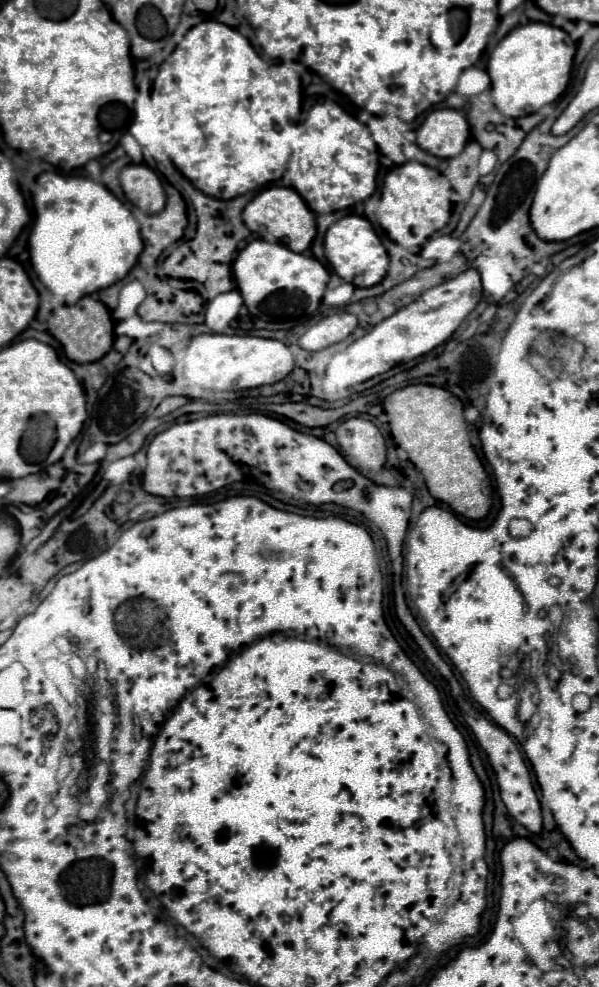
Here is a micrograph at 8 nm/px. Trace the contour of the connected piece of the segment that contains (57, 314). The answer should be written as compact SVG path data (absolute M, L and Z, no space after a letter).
M83 296L77 304L55 310L47 320L47 330L61 344L63 354L73 362L95 362L103 358L113 346L113 326L115 320L107 306L91 296Z

